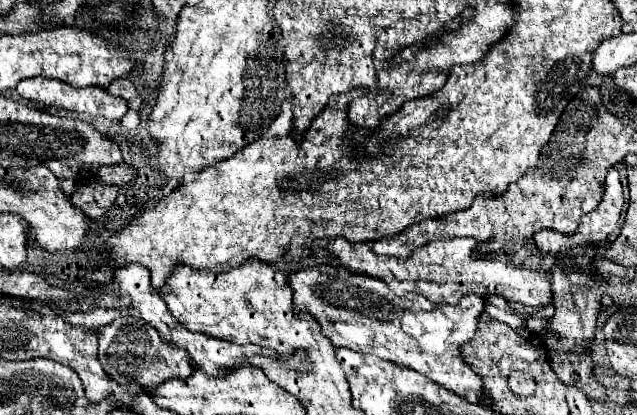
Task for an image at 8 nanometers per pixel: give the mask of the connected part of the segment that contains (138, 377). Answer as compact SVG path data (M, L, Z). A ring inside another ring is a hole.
M117 318L117 322L111 322L109 326L99 330L99 362L103 364L105 372L117 380L123 386L139 384L149 390L161 386L161 382L167 382L171 378L189 378L193 374L195 366L181 350L165 344L157 330L143 322L141 318Z

